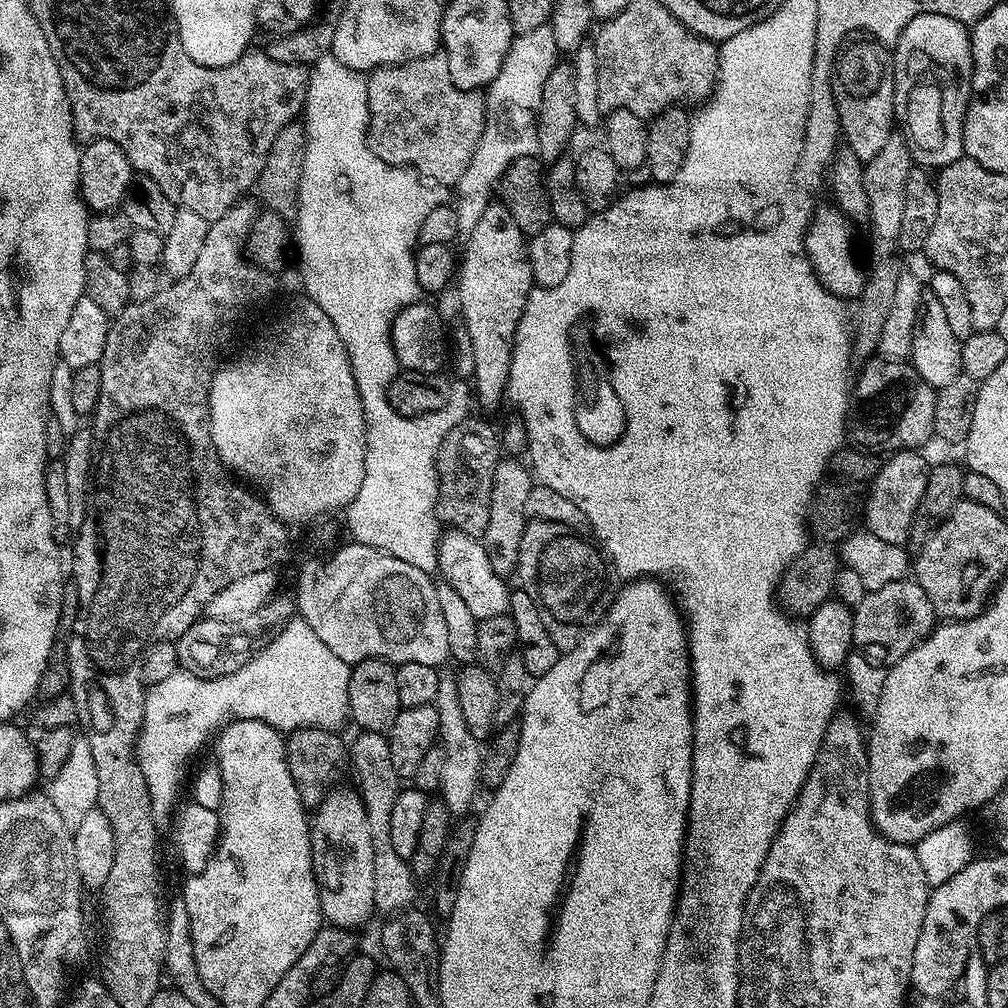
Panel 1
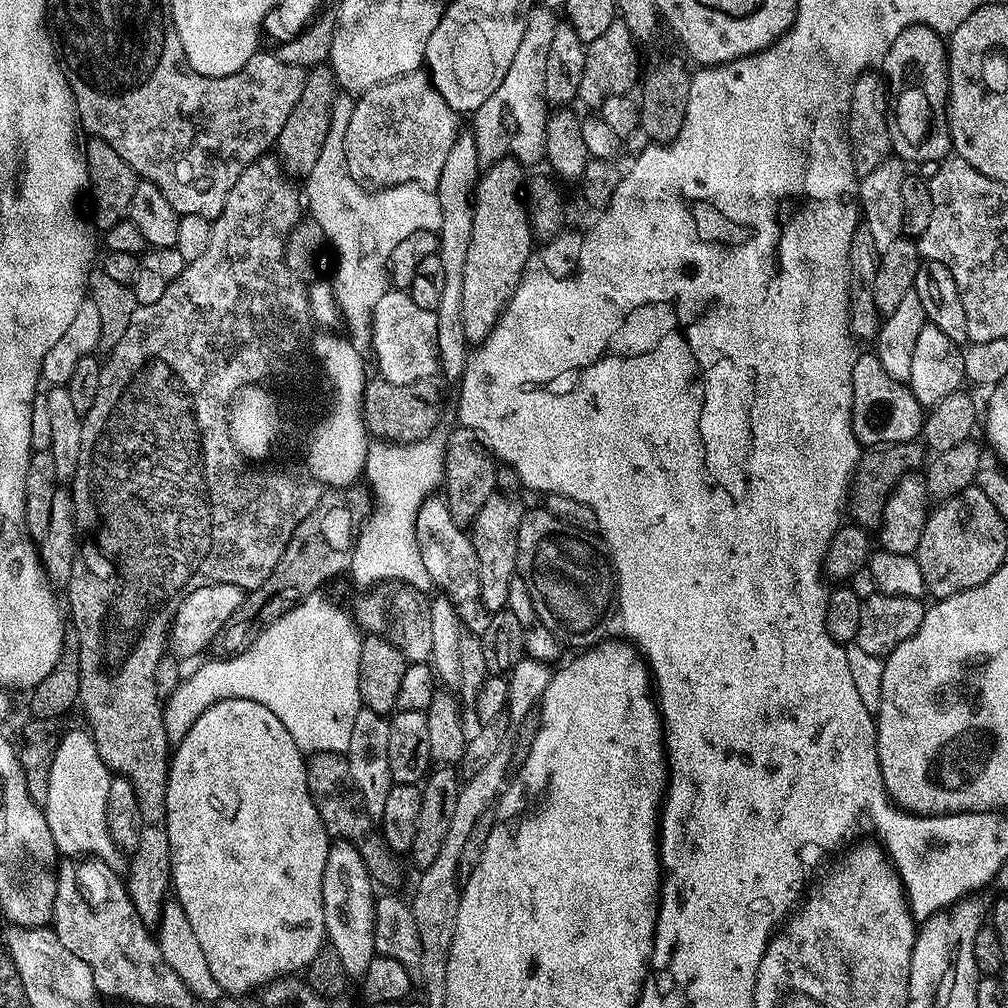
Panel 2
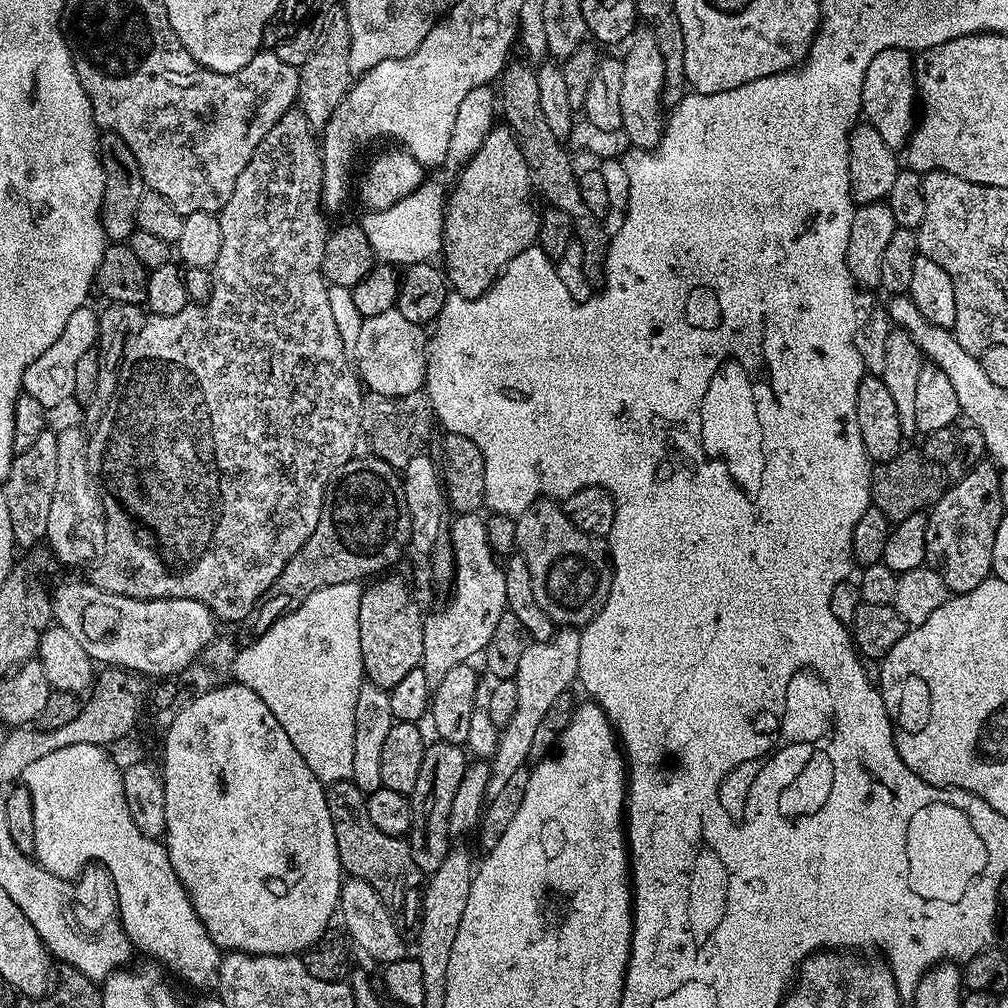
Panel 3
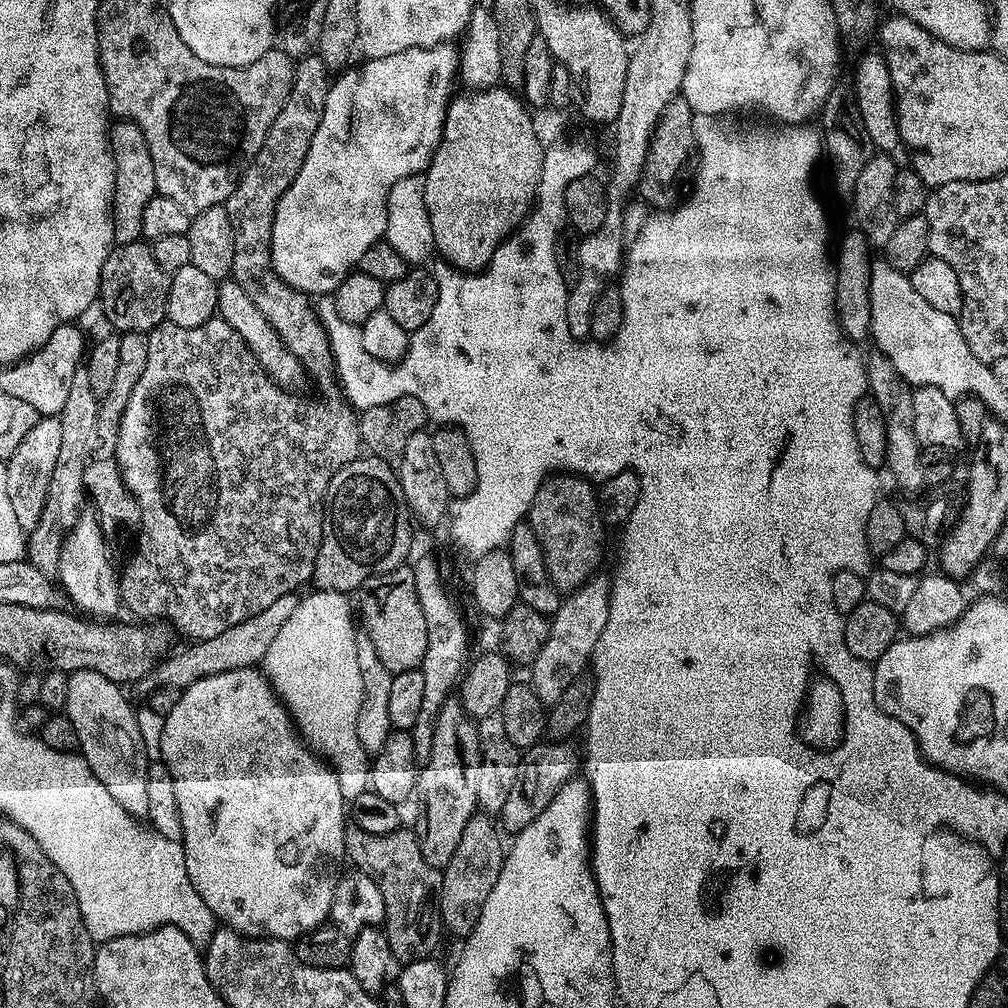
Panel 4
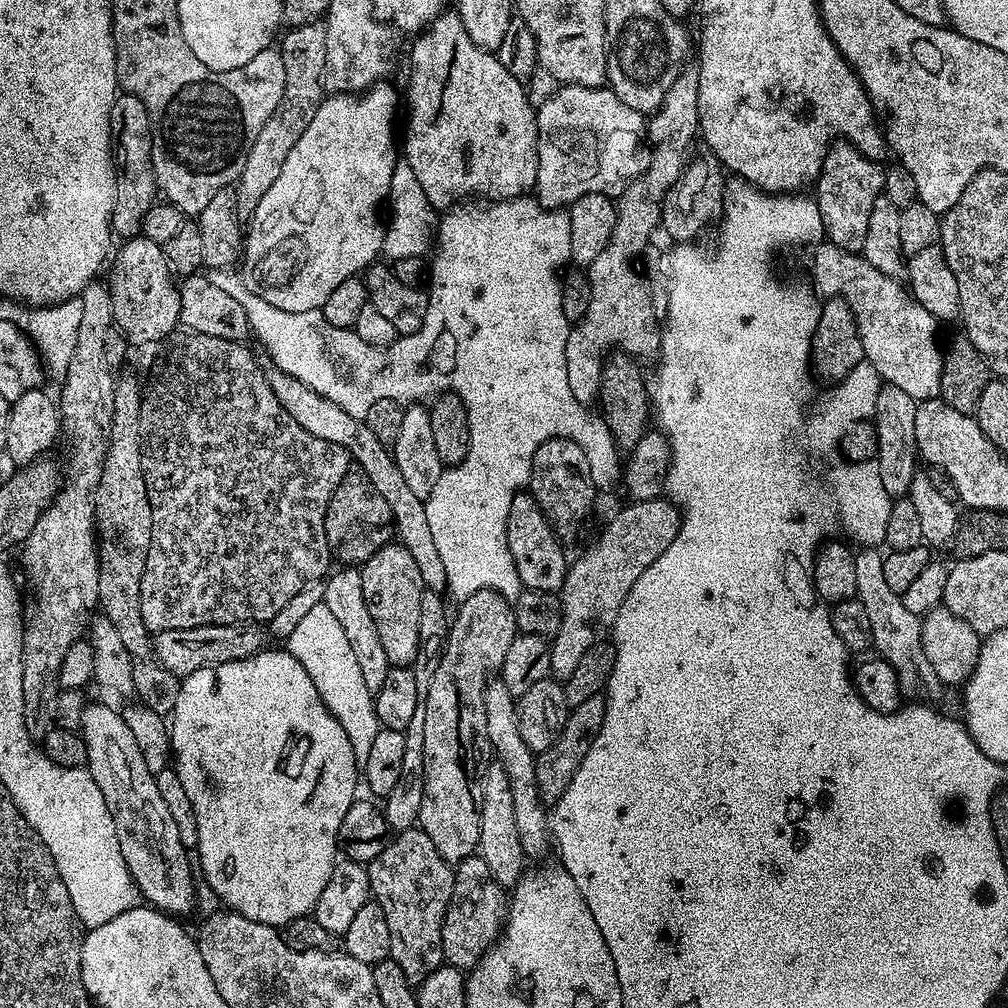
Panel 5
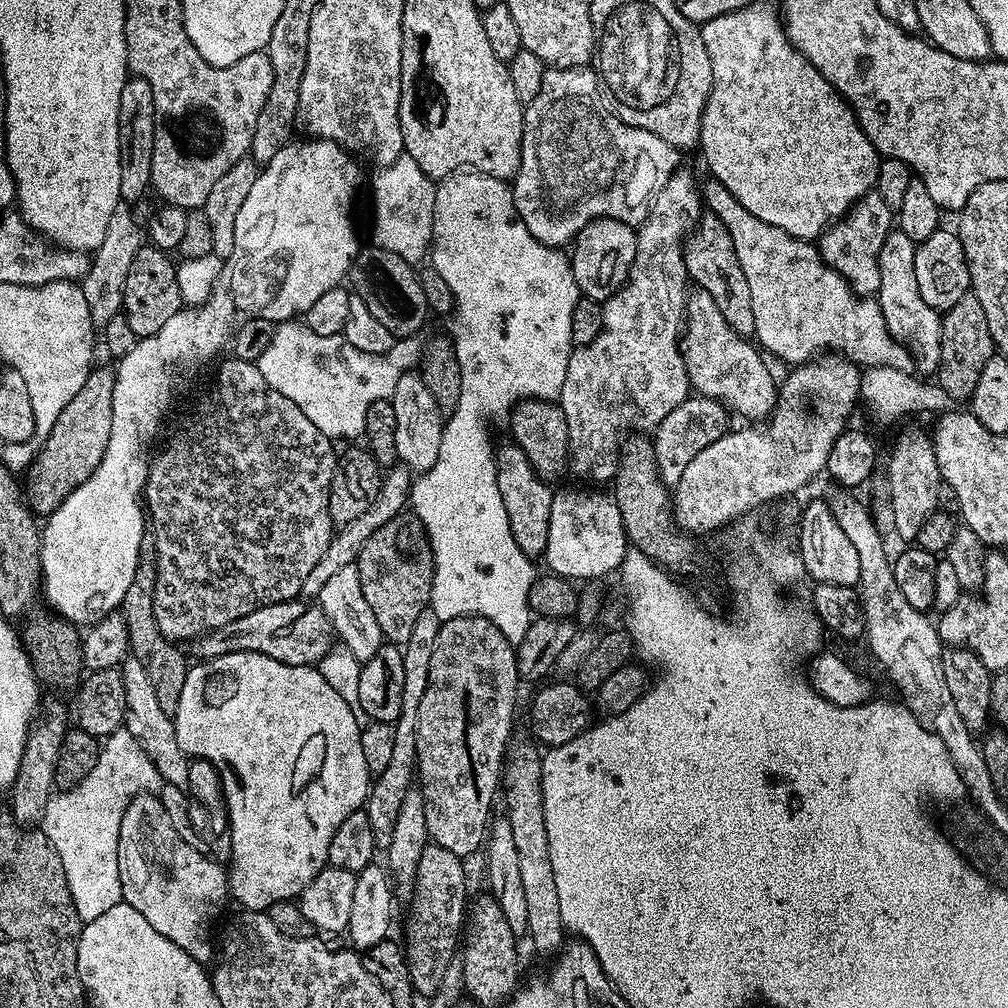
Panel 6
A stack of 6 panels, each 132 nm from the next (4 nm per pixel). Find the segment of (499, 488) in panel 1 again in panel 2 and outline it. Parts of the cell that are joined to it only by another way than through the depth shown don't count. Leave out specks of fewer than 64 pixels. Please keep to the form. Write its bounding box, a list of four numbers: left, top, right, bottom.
[470,494,525,613]

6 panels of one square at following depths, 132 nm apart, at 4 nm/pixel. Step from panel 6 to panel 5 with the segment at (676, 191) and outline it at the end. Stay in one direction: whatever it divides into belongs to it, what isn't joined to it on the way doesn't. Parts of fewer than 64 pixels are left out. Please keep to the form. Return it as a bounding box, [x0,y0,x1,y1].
[566,70,700,405]

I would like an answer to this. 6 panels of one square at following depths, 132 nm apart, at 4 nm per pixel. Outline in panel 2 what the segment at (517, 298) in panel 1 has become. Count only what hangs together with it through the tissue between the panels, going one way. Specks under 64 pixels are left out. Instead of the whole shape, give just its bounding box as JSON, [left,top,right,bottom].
[462,160,534,346]

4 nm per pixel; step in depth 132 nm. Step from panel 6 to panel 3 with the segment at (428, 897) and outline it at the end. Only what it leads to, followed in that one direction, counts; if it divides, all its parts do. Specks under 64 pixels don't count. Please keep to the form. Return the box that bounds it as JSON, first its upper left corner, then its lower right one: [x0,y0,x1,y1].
[326,780,426,926]

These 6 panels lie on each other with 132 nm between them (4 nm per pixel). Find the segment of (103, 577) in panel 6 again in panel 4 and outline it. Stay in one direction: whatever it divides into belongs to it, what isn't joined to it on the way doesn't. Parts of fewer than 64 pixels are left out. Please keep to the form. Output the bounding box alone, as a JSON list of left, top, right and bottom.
[272,43,461,298]

